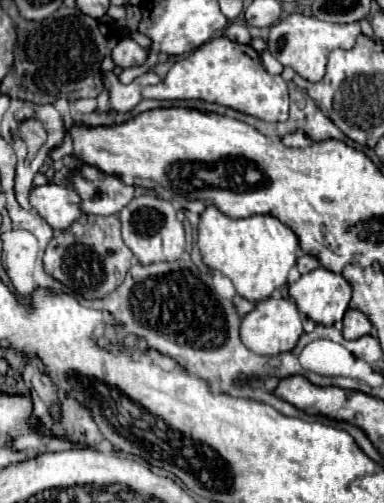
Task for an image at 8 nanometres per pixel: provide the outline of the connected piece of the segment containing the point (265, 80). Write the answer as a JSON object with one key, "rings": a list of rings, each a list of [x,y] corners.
{"rings":[[[213,37],[211,41],[203,43],[203,47],[179,59],[169,69],[163,81],[143,89],[143,97],[159,101],[201,99],[207,103],[231,107],[235,111],[259,117],[263,121],[285,121],[289,111],[289,93],[283,77],[269,75],[263,69],[259,53],[251,45],[241,45],[225,37]]]}

